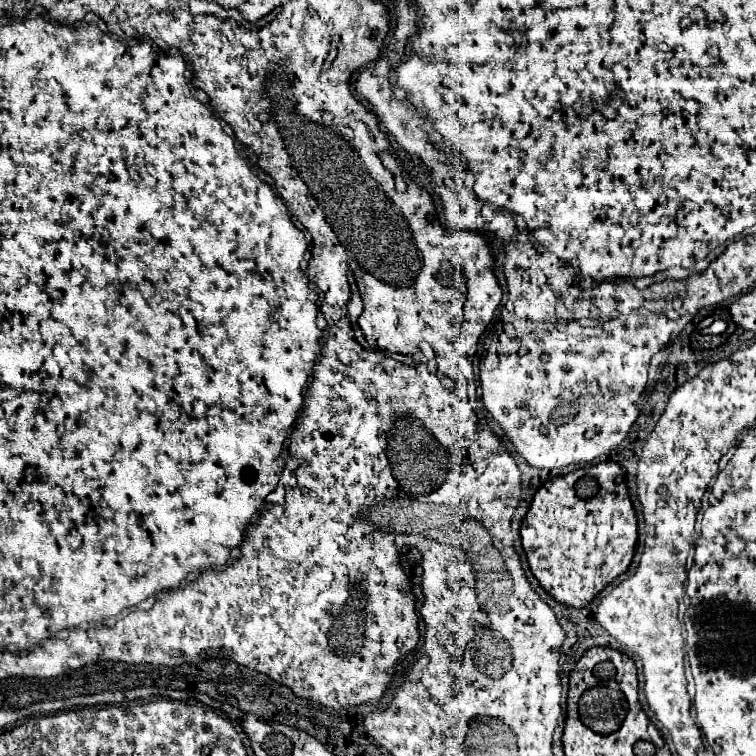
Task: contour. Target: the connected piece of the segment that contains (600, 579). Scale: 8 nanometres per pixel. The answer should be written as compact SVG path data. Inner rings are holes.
M600 462L596 466L580 468L564 476L550 478L534 496L532 506L522 522L522 546L528 554L530 570L540 582L540 586L554 596L558 602L584 608L592 602L596 594L600 594L614 578L618 578L630 566L634 558L634 548L638 542L638 518L636 510L630 502L628 488L624 486L624 468L616 462ZM580 474L588 474L588 478L596 478L596 494L592 498L576 498L576 478Z

